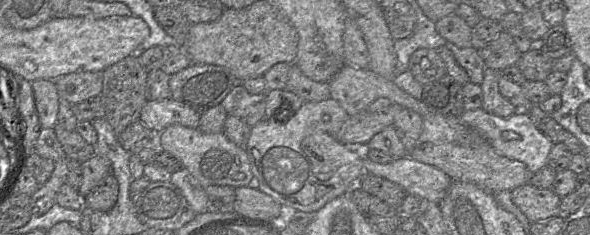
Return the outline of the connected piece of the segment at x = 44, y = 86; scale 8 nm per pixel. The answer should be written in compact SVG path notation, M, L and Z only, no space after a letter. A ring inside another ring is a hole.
M36 79L31 82L31 87L41 128L54 128L60 101L55 81Z

